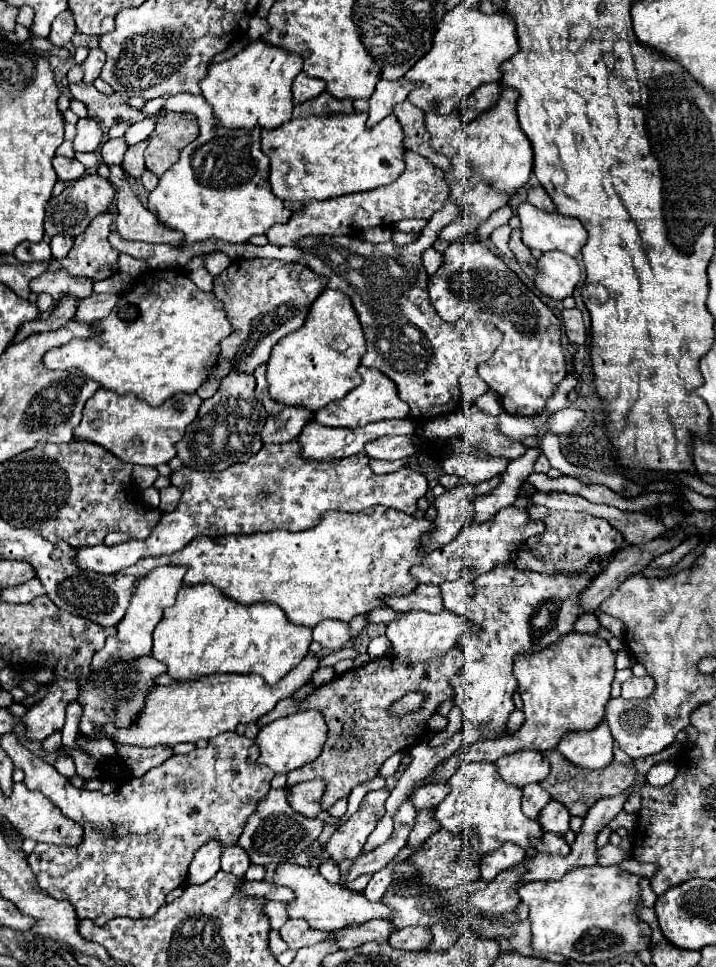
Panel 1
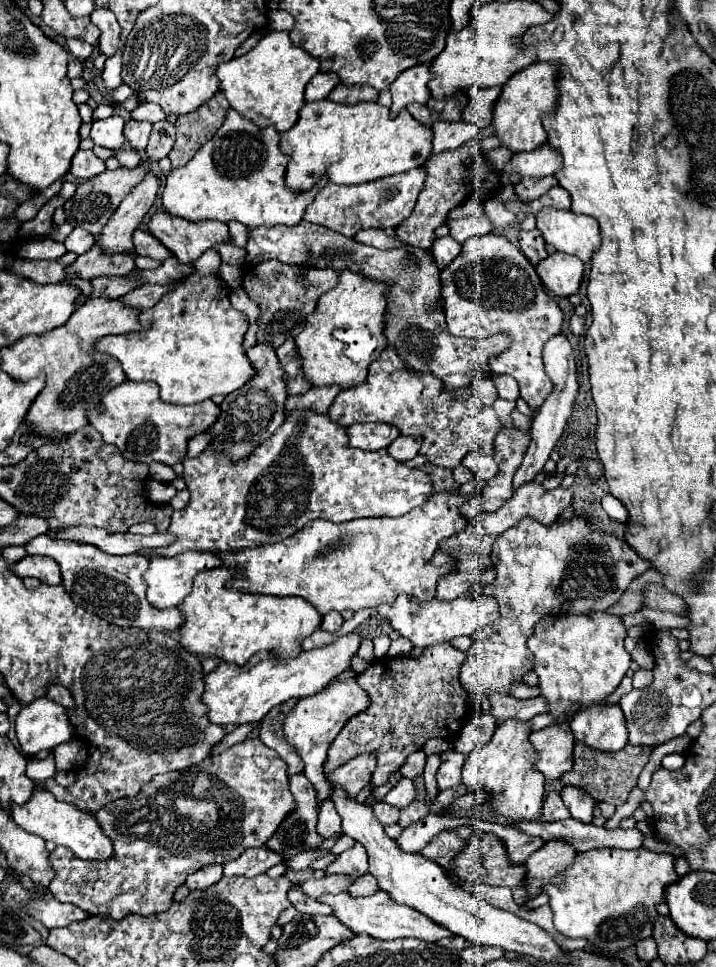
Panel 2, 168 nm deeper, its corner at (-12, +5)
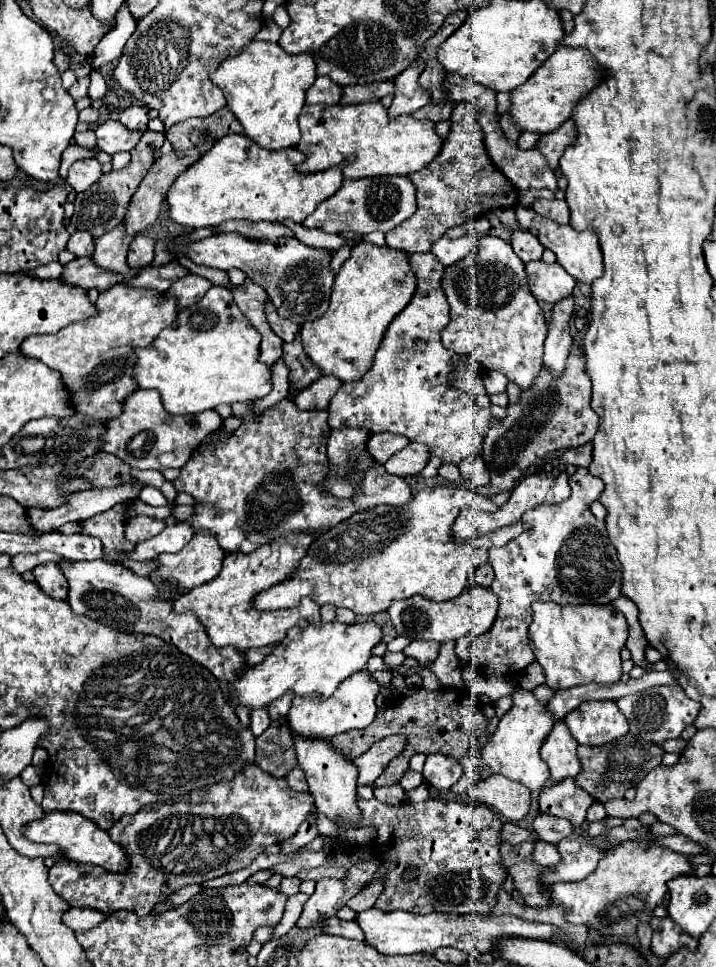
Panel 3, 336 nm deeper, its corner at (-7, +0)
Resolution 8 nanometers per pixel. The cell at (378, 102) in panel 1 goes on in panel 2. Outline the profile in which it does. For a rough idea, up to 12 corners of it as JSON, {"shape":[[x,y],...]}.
{"shape":[[429,64],[401,72],[391,84],[391,118],[411,102],[427,104]]}

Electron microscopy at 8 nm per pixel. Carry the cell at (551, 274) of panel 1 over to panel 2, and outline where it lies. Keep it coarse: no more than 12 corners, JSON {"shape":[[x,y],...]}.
{"shape":[[555,252],[537,264],[543,286],[559,298],[577,294],[583,262]]}

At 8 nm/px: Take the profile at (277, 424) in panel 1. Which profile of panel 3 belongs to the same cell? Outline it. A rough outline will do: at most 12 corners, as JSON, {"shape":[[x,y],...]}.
{"shape":[[320,377],[294,397],[298,409],[326,409],[342,383]]}

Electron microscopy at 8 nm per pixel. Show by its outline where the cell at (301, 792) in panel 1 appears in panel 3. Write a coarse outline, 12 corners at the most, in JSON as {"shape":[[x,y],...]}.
{"shape":[[390,735],[352,761],[358,785],[372,785],[406,737]]}

